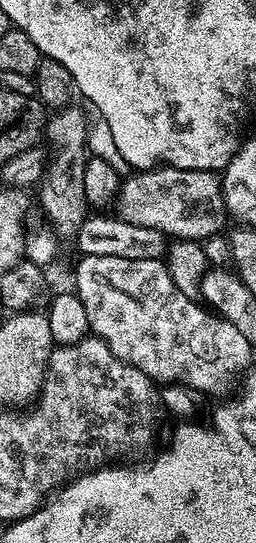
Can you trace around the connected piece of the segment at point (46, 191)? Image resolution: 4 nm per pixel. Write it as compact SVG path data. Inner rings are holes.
M67 107L60 110L57 114L54 114L47 123L46 134L53 139L60 139L59 147L52 157L48 160L47 168L38 184L37 190L39 190L39 199L37 195L37 201L41 203L43 213L50 225L50 232L52 236L60 242L76 240L78 231L83 225L86 218L89 216L89 206L86 201L86 193L84 192L84 170L89 160L89 152L86 146L86 139L88 137L89 125L84 115L74 107Z

